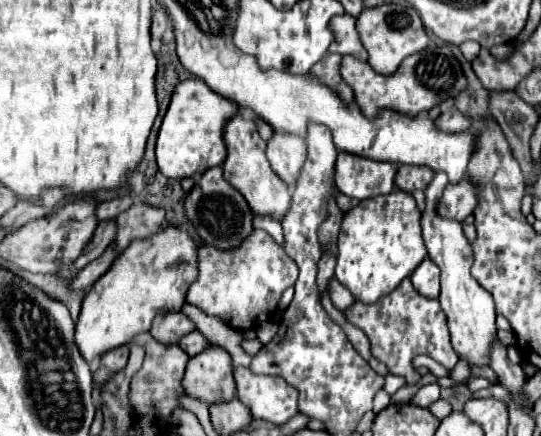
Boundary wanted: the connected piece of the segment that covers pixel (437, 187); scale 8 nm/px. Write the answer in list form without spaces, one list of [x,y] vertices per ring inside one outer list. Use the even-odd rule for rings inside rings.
[[[438,172],[438,174],[434,174],[434,180],[426,188],[426,212],[422,214],[424,244],[428,248],[428,256],[434,260],[434,264],[442,272],[442,292],[440,292],[438,300],[448,318],[448,328],[450,328],[452,346],[454,346],[456,354],[460,358],[464,358],[468,362],[468,366],[490,366],[492,344],[496,340],[494,300],[480,284],[476,284],[476,280],[470,274],[472,248],[462,232],[462,224],[440,218],[434,210],[446,184],[448,184],[448,176],[444,176],[444,172]]]

